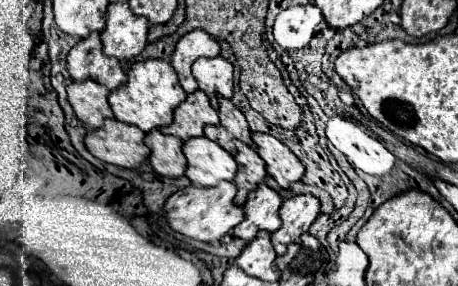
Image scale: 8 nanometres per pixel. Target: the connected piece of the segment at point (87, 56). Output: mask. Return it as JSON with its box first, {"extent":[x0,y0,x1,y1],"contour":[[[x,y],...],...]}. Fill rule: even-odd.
{"extent":[68,33,126,91],"contour":[[[92,33],[88,39],[78,41],[78,45],[68,53],[68,71],[74,81],[92,79],[106,85],[110,91],[118,89],[126,79],[118,59],[104,55],[100,33]]]}

